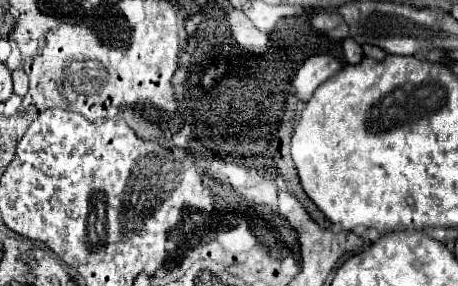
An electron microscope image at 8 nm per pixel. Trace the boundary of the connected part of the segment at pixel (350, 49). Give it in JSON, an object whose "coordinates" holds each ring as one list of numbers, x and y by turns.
{"coordinates":[[352,39,344,41,344,59,348,63,358,63,362,59,362,49,360,49,360,45,356,45,356,41,352,41]]}

